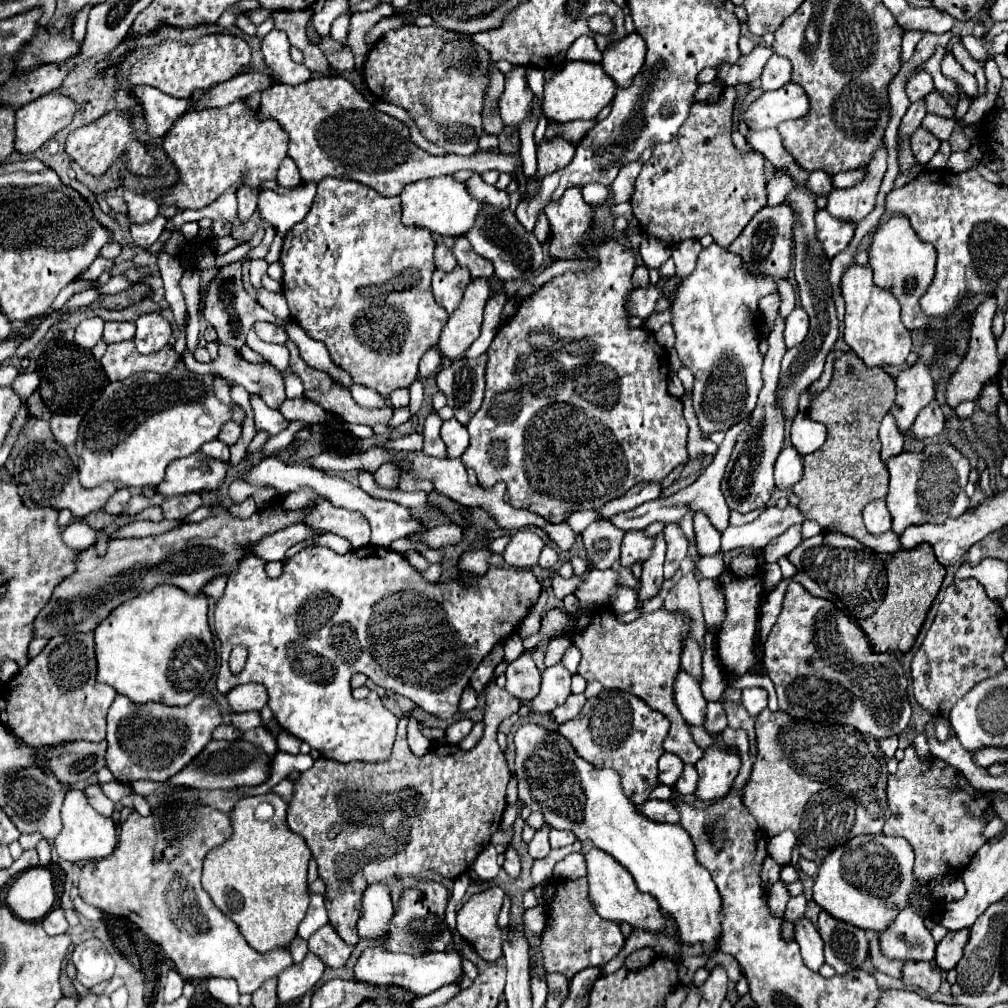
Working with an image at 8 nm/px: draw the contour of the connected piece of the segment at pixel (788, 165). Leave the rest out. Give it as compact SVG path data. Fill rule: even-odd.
M770 128L770 130L750 130L750 134L746 136L746 140L754 146L756 152L764 154L766 160L770 160L776 168L784 168L790 172L790 176L794 176L800 184L808 178L808 172L802 170L796 160L784 150L782 146L782 138L778 134L776 128Z

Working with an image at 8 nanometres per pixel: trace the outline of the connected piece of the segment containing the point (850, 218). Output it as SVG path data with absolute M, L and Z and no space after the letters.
M884 146L876 152L876 156L872 158L872 162L868 164L866 170L868 170L868 176L864 178L864 182L852 186L852 188L836 190L828 196L826 210L830 212L830 216L836 216L844 222L858 224L862 218L866 218L874 210L876 194L878 194L882 176L886 172Z

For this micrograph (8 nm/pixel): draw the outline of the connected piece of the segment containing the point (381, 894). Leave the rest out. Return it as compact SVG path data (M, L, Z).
M370 886L364 892L362 914L358 920L358 936L362 940L378 942L388 934L388 924L394 916L394 906L384 886Z

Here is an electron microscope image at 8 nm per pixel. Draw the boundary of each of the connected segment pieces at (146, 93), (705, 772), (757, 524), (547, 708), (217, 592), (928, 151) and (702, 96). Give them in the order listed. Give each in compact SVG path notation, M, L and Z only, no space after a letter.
M132 86L130 96L138 100L146 120L146 130L152 138L162 138L172 122L188 110L186 100L172 98L152 86Z
M716 734L714 744L708 746L700 762L696 762L696 770L700 774L696 796L700 800L724 798L740 770L740 758L724 744L722 734Z
M788 506L784 510L766 508L754 522L726 528L722 532L722 552L728 552L740 546L764 548L772 538L780 536L784 528L792 524L802 524L802 522L804 522L804 516L794 506Z
M562 664L546 668L542 672L542 686L536 698L530 700L530 706L520 706L520 716L530 714L550 714L556 706L564 704L570 696L570 674Z
M218 576L218 578L214 578L210 584L208 584L208 588L204 588L202 592L210 598L210 600L220 600L220 596L224 594L222 592L222 582L226 582L226 576Z
M918 128L912 134L912 152L920 164L928 164L928 160L936 154L940 140L936 140L928 130Z
M708 82L708 84L702 84L696 92L696 100L700 102L716 102L720 100L720 94L724 92L724 84L722 82Z

